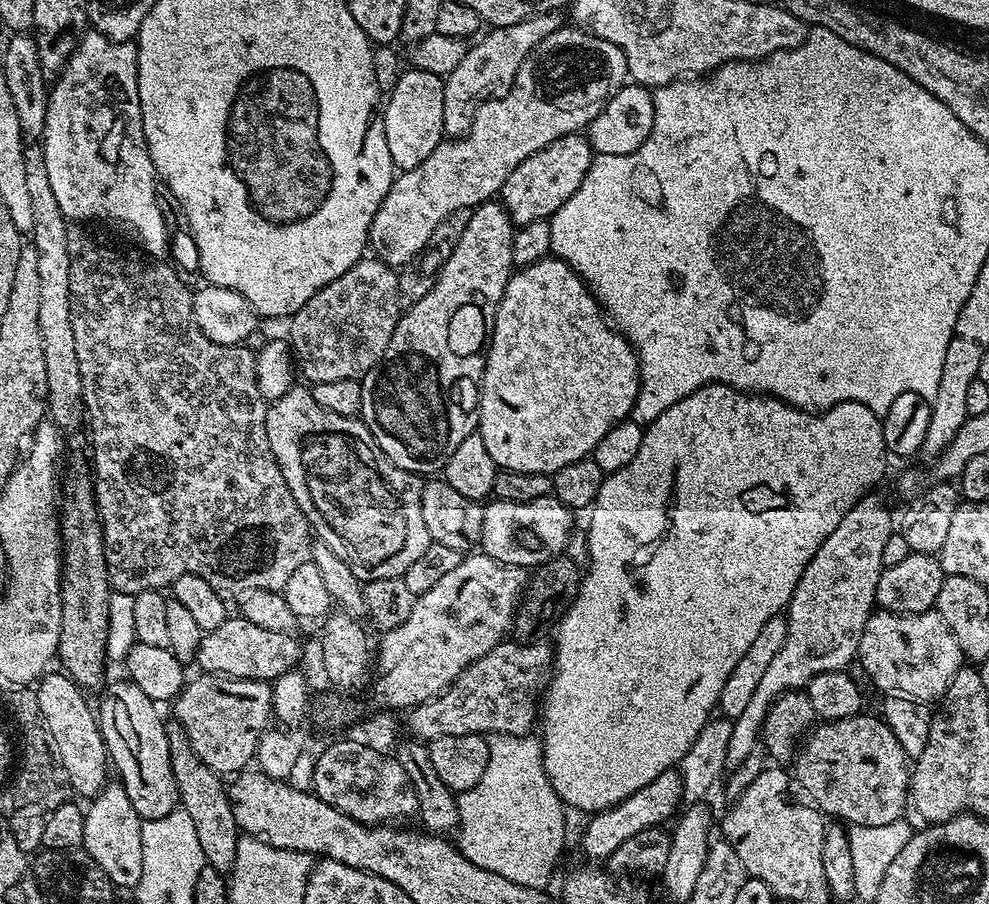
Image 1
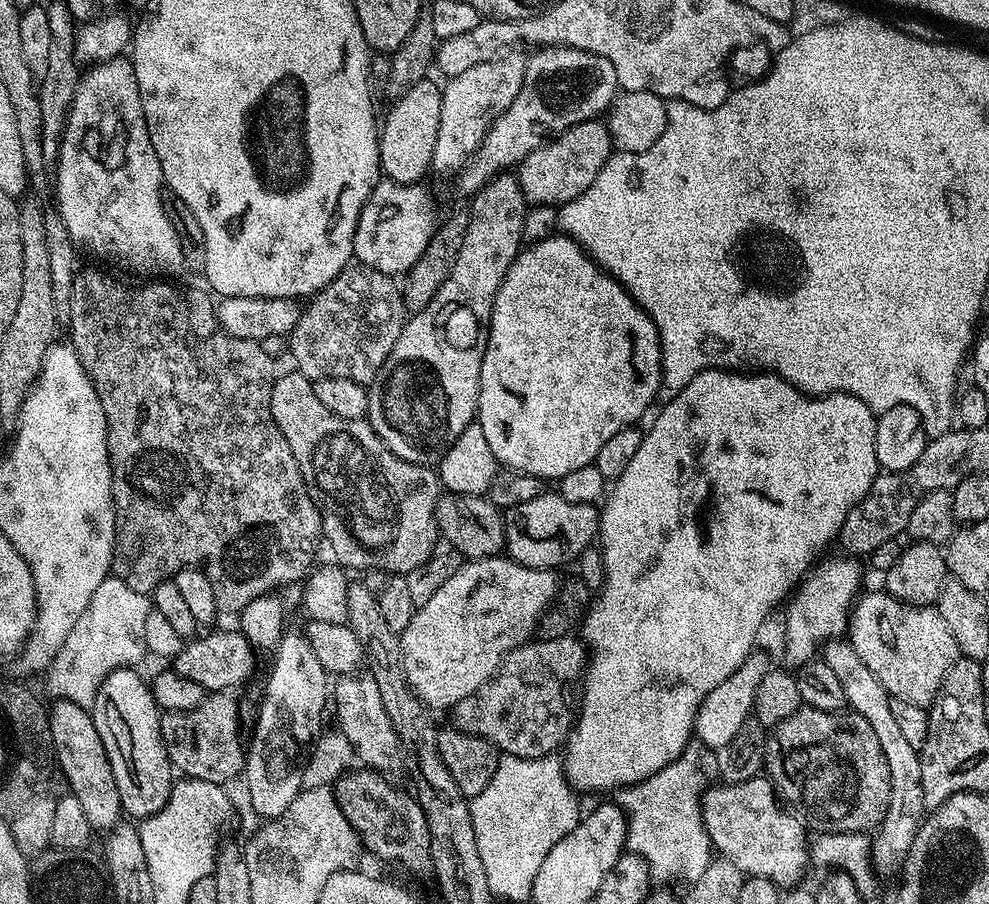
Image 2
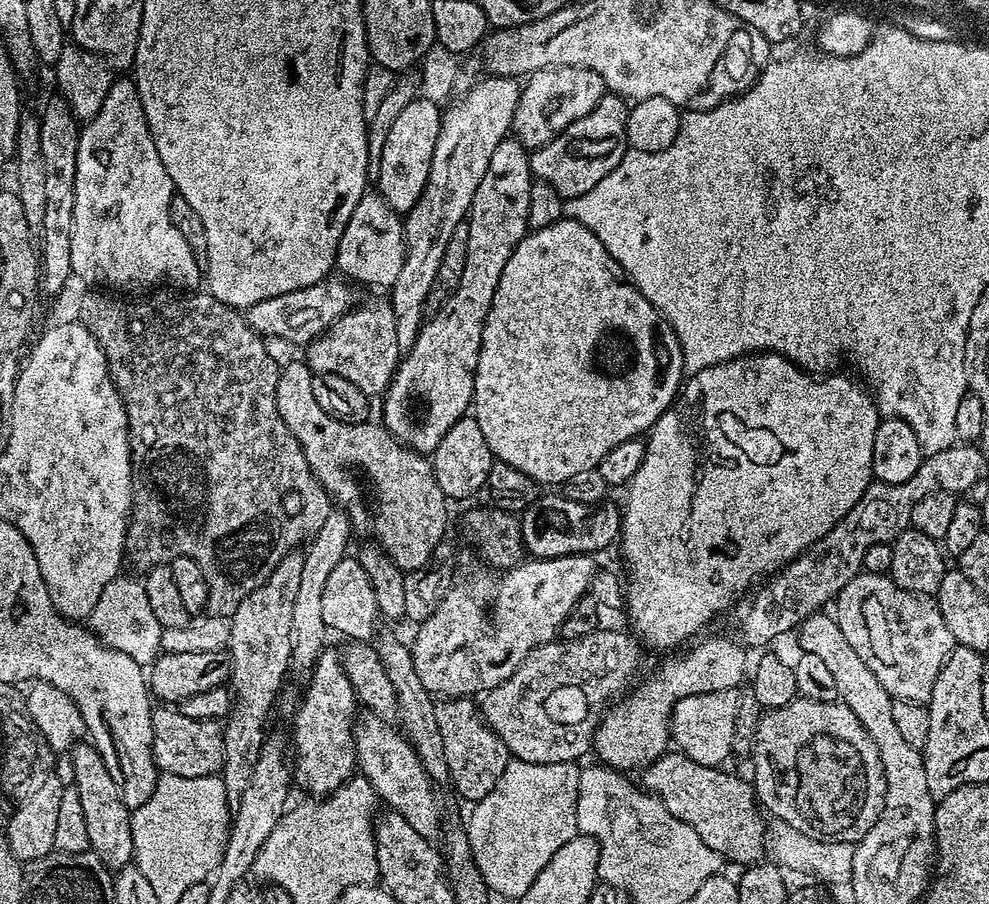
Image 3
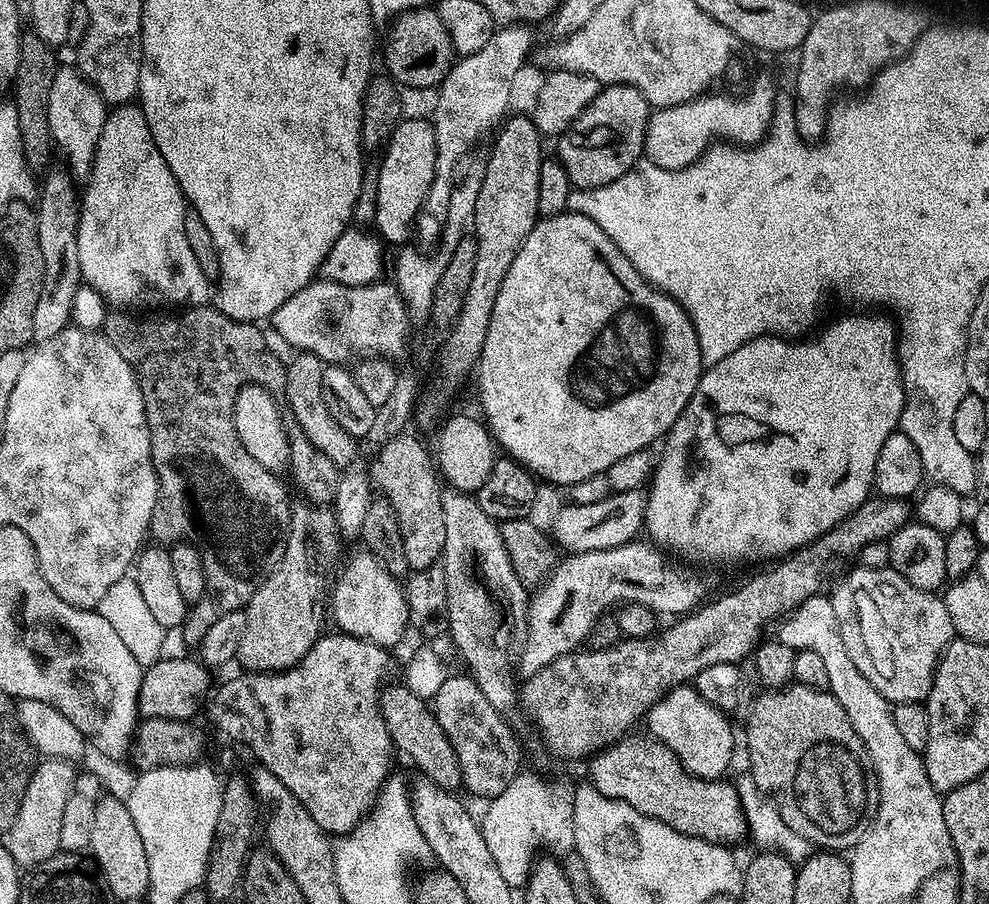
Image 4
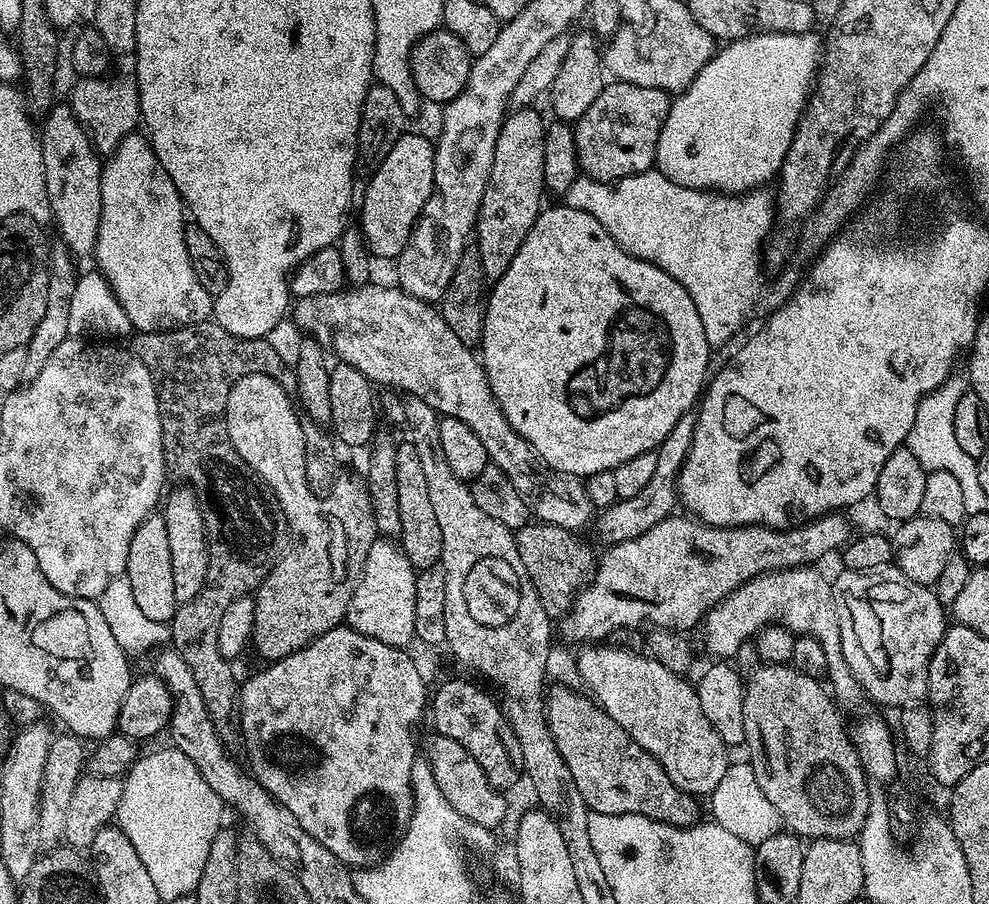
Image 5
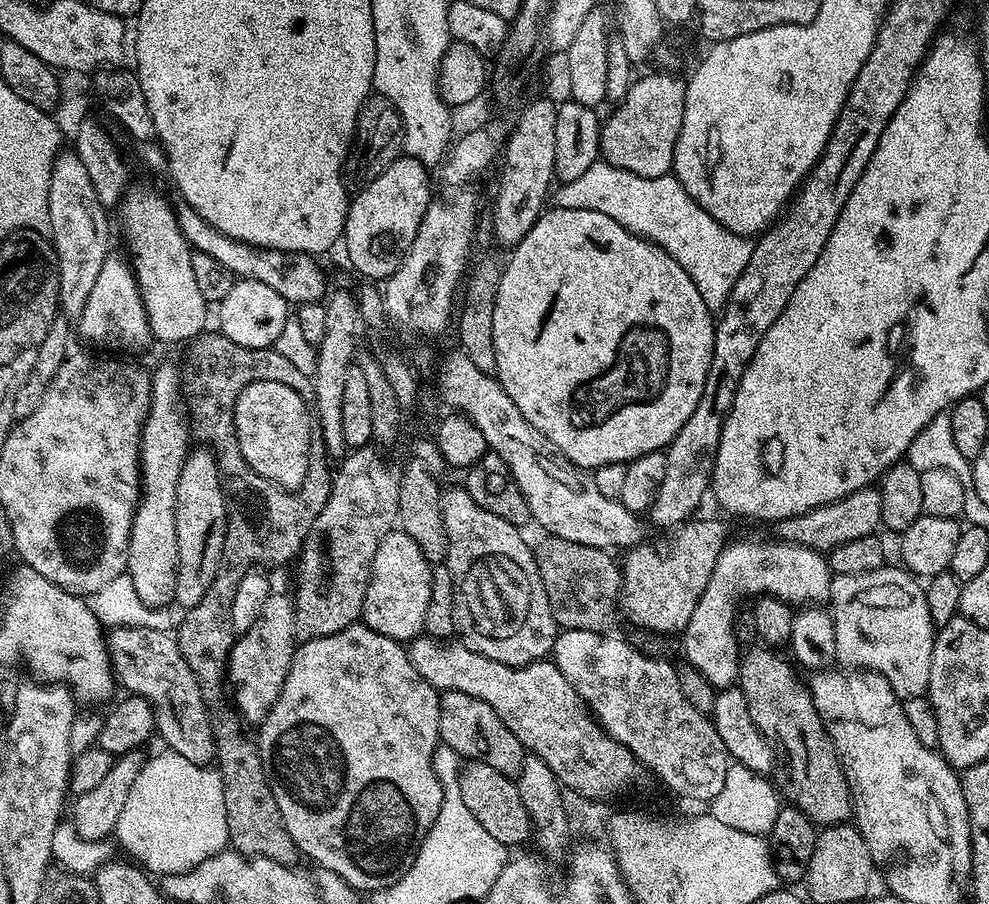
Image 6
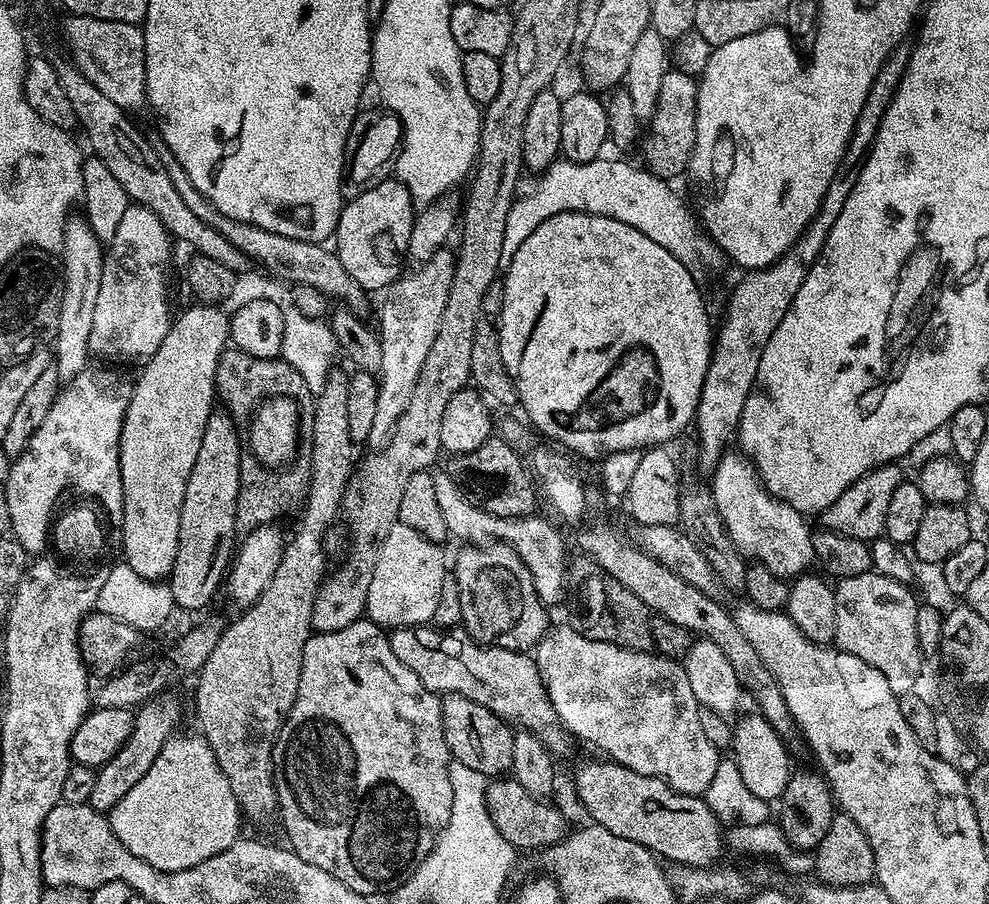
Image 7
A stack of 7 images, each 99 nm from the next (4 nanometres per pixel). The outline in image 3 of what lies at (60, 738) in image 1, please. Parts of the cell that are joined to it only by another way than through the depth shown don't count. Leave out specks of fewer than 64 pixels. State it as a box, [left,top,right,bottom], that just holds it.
[71,743,134,870]

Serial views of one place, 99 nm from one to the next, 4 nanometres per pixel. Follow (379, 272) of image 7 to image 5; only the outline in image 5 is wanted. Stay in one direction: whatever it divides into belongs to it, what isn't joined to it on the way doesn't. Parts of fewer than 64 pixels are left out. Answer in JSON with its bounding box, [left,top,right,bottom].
[358,130,436,261]

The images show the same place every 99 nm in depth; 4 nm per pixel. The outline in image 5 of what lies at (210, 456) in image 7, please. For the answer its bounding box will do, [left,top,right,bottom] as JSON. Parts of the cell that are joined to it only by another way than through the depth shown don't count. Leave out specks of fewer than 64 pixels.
[162,486,210,605]

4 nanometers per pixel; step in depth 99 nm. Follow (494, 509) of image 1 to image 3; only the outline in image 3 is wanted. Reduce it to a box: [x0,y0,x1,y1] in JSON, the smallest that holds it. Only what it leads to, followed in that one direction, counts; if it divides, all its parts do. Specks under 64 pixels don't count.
[520,494,621,560]

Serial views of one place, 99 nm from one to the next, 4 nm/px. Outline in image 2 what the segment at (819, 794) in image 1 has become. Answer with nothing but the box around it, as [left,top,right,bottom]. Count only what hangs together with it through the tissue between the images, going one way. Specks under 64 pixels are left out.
[766,706,891,833]

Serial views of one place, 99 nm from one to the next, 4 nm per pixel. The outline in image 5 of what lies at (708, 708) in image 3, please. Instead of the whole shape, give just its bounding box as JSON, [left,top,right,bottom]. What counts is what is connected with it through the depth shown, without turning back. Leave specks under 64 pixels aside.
[578,642,729,798]

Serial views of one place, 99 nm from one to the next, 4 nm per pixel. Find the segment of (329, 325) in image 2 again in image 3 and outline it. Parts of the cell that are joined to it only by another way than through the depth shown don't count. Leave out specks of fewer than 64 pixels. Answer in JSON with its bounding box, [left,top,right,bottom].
[305,299,402,398]

